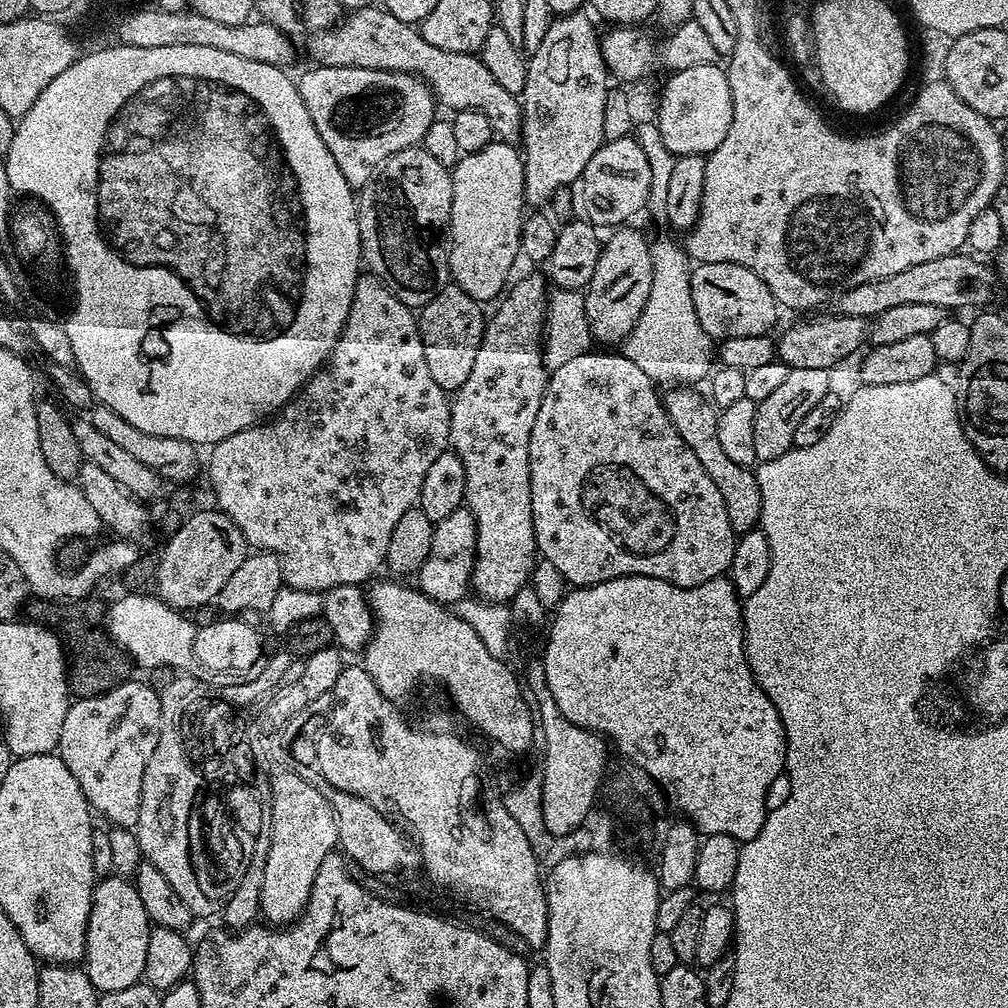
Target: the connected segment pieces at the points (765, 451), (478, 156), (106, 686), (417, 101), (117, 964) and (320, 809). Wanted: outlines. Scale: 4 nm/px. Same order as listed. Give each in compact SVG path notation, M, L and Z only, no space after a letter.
M789 368L786 378L779 388L771 392L761 404L756 405L756 422L754 424L754 446L756 447L757 461L782 458L782 454L792 451L794 447L794 430L798 430L798 422L826 398L826 394L833 387L829 369L815 368L802 370Z
M508 142L490 143L482 150L461 155L460 161L457 162L455 168L451 169L451 173L452 209L450 210L450 218L448 219L446 229L447 235L450 237L450 243L448 244L448 274L451 283L456 284L462 290L466 290L466 294L470 294L470 298L481 302L487 302L487 300L492 299L492 301L495 301L497 297L505 291L506 285L509 283L508 275L511 274L512 267L515 266L516 260L518 261L518 257L520 256L520 231L522 230L522 222L526 215L526 201L524 198L524 158L521 149Z
M85 598L79 602L64 602L59 606L48 607L40 602L32 602L36 604L29 603L26 608L26 612L32 615L29 617L32 618L40 618L44 608L48 608L44 612L45 618L43 617L43 619L53 629L58 630L61 637L66 638L67 647L70 649L68 687L71 695L76 698L100 696L112 688L117 688L130 676L130 672L128 672L128 664L130 665L128 653L120 648L102 627L106 620L106 604L103 604L100 600L92 599Z
M309 67L309 72L298 76L298 87L302 102L306 102L306 111L310 113L310 122L314 122L314 130L318 130L318 138L330 150L334 162L338 162L338 170L342 170L342 178L353 190L363 189L365 184L379 172L384 163L398 150L417 147L423 141L426 130L430 130L432 121L437 119L438 105L431 88L408 72L394 70L370 70L369 68L326 68Z
M115 874L103 877L92 889L86 950L82 961L82 967L97 993L126 990L126 986L134 986L143 981L149 931L146 906L142 906L142 898L138 898L135 883Z
M272 760L268 764L268 788L272 791L272 812L270 808L272 833L266 841L268 857L266 858L266 874L262 876L260 911L269 925L287 926L304 913L310 898L310 890L314 886L314 878L322 866L322 858L329 856L337 847L336 819L330 802L320 793L319 787L315 783L312 785L310 781L303 780L294 769L287 768L280 760Z

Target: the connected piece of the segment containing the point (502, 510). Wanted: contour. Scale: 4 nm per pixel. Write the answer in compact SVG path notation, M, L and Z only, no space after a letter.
M532 272L529 276L524 276L516 285L513 283L511 287L503 293L502 299L495 305L496 313L491 313L490 319L484 325L484 337L480 343L480 349L478 350L478 355L474 357L474 370L470 370L470 378L466 378L466 382L462 382L462 386L457 388L454 395L451 397L450 403L452 406L452 413L450 414L450 448L451 451L454 451L458 454L458 458L462 458L464 463L464 469L466 470L466 490L464 491L464 504L472 512L472 517L476 523L476 561L472 567L472 582L470 585L471 591L475 593L481 601L484 602L512 602L512 599L519 594L523 588L526 588L526 585L531 581L532 572L536 563L538 561L538 553L536 550L536 538L534 536L534 514L530 510L530 430L534 430L534 418L538 418L538 410L542 407L542 398L546 394L546 386L548 385L548 378L550 375L550 369L547 364L544 362L544 321L548 314L548 297L550 295L549 289L544 289L544 284L546 285L546 280L543 275L540 276L536 272Z

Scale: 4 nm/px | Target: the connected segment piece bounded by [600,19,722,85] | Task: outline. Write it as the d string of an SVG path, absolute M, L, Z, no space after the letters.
M693 19L673 27L668 32L669 36L657 48L651 38L643 32L645 30L643 27L612 26L607 30L609 31L608 33L603 33L600 36L600 49L602 50L604 65L615 79L617 76L618 79L625 80L625 82L620 81L625 85L642 79L643 76L654 71L659 64L664 68L668 68L667 71L669 73L674 73L690 70L690 66L720 64L722 60L722 54L716 49L714 42L710 42L710 38L706 38L706 33L703 32L702 26L698 26L698 22Z

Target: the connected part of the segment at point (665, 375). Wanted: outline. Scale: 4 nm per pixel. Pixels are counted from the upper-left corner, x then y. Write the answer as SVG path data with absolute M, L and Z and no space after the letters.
M660 236L657 240L653 239L650 244L650 258L652 259L652 285L650 286L650 298L646 298L646 306L642 310L642 314L638 318L638 322L634 326L634 330L630 330L630 334L622 342L622 355L630 358L630 362L640 367L651 380L656 381L660 386L696 386L701 382L707 381L710 373L714 368L714 341L712 337L706 334L706 330L702 330L702 322L698 322L698 314L694 314L694 298L690 298L690 278L694 267L693 261L690 259L687 252L684 251L681 243L676 240L671 240L668 236Z

